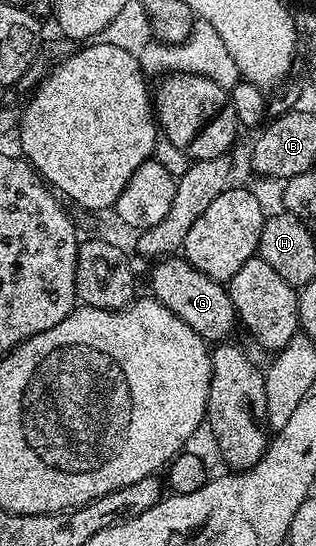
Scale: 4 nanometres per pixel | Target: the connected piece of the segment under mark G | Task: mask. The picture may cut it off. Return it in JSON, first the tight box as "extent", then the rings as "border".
{"extent":[150,256,237,344],"border":[[[172,256],[156,261],[151,270],[150,293],[169,312],[181,316],[193,332],[197,332],[208,344],[219,344],[237,330],[237,315],[233,308],[233,300],[229,296],[224,283],[205,276],[200,270],[195,270],[187,259],[182,256]]]}

